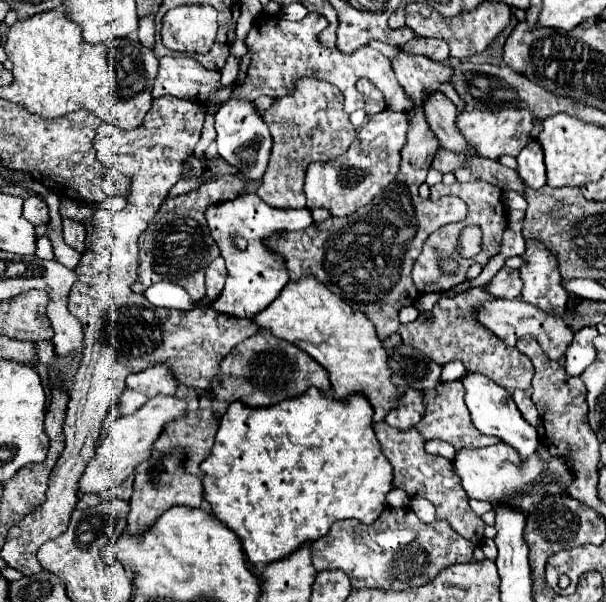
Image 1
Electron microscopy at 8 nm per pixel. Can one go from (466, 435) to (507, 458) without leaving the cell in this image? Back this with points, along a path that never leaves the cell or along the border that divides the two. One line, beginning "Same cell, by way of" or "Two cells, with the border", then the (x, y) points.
Two cells, with the border (457, 450), (489, 447), (492, 445), (497, 445), (500, 441)

